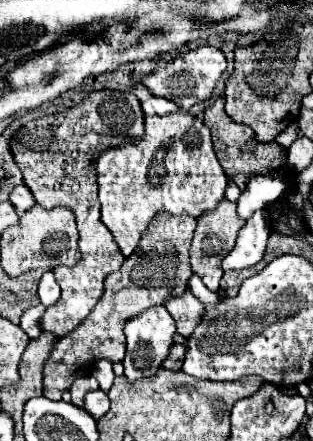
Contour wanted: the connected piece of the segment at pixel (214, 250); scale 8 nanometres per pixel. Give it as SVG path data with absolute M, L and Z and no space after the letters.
M228 199L220 201L220 205L212 213L204 213L202 217L198 217L198 227L194 231L194 239L192 239L192 247L190 247L190 261L192 261L192 271L204 281L204 285L210 291L220 289L220 279L224 275L224 271L220 269L220 263L234 249L238 231L242 227L244 227L244 219L238 217L236 203L232 203Z

